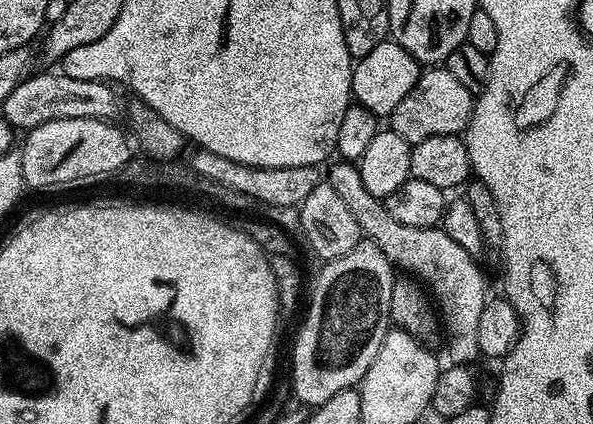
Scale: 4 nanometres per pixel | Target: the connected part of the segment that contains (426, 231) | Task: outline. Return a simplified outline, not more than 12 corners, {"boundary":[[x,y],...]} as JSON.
{"boundary":[[358,167],[329,182],[391,265],[429,289],[454,363],[478,361],[480,261],[442,227],[393,222]]}

